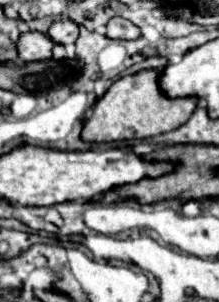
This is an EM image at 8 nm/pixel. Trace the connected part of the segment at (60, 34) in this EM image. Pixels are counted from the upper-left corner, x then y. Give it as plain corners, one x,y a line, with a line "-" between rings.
53,21
53,25
49,27
49,37
55,43
71,45
79,37
79,25
75,21

